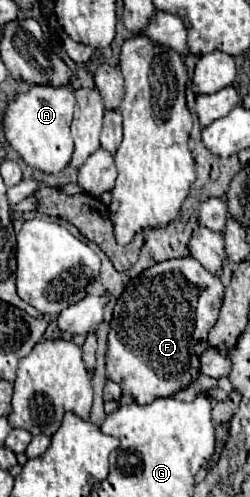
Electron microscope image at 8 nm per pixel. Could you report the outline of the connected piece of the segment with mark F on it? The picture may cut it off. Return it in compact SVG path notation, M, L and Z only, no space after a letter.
M191 255L189 257L181 257L181 259L169 259L169 261L163 261L163 263L157 263L149 269L145 269L141 275L137 275L135 279L131 279L123 291L123 295L119 297L117 305L115 305L115 313L113 313L113 319L111 319L111 331L109 331L109 347L107 347L107 375L111 381L119 383L123 393L125 395L133 395L137 403L149 403L149 401L155 401L159 397L169 397L171 393L175 393L177 389L193 383L197 377L199 377L199 355L207 349L207 333L211 331L211 327L217 323L217 317L219 317L219 309L221 309L221 301L223 301L223 291L225 287L221 285L221 281L217 279L217 275L211 275L207 273L201 263L197 259L193 259Z

